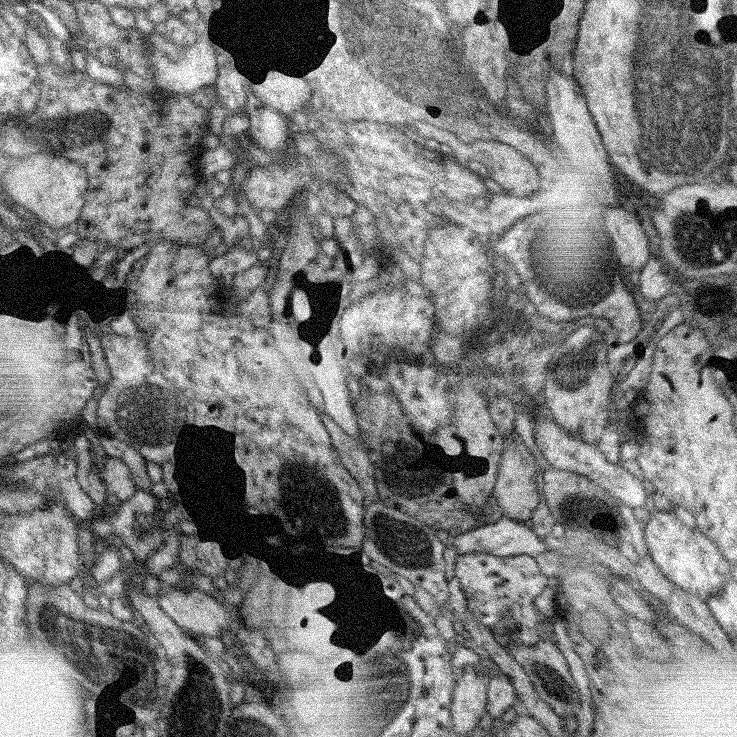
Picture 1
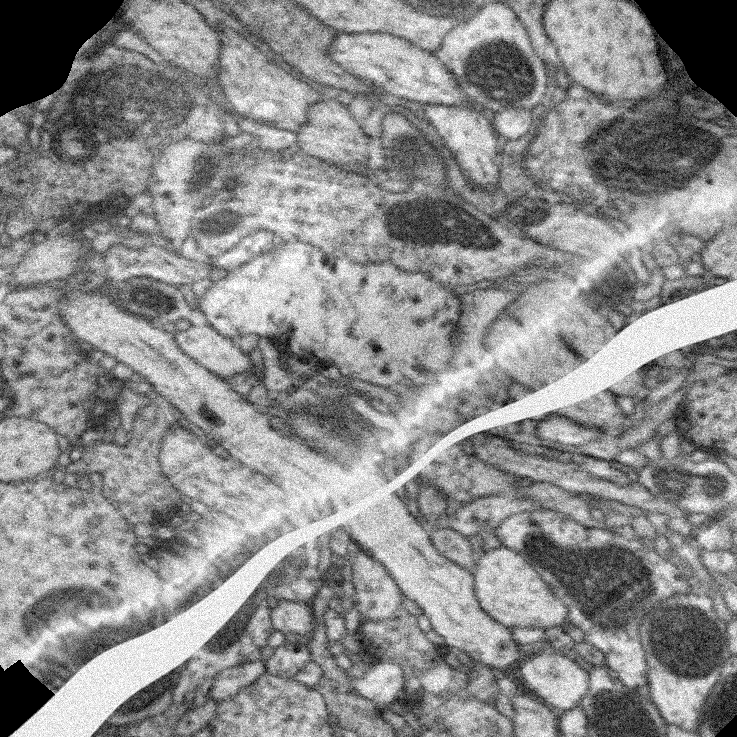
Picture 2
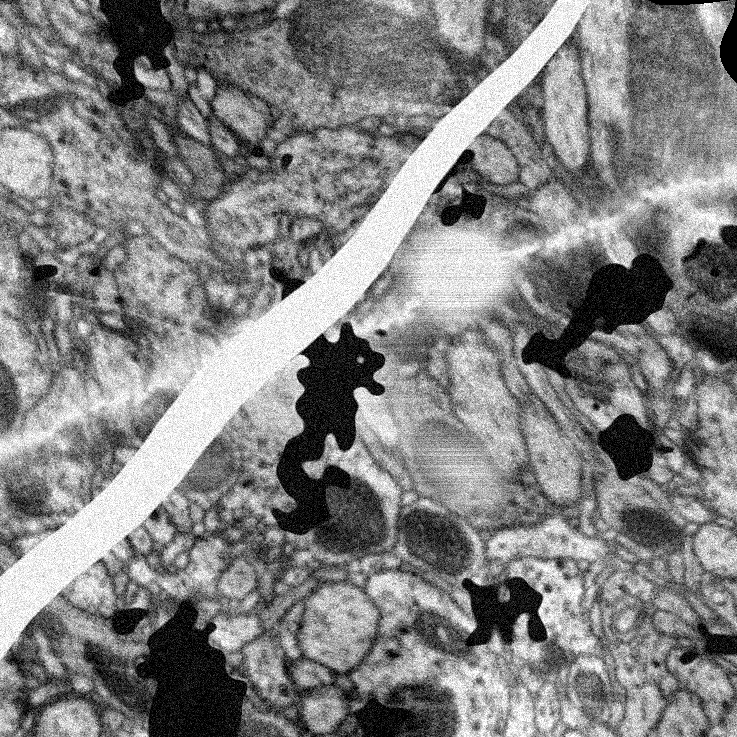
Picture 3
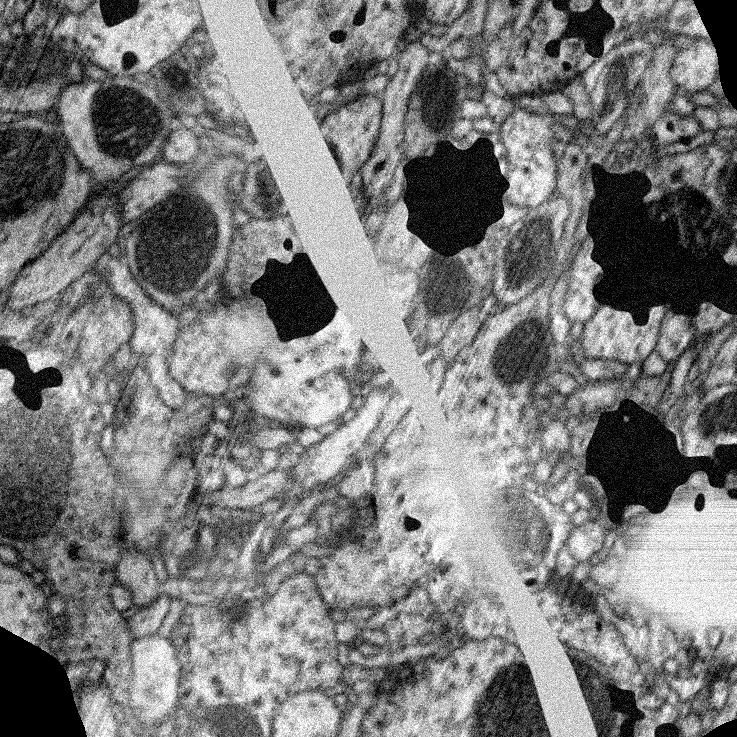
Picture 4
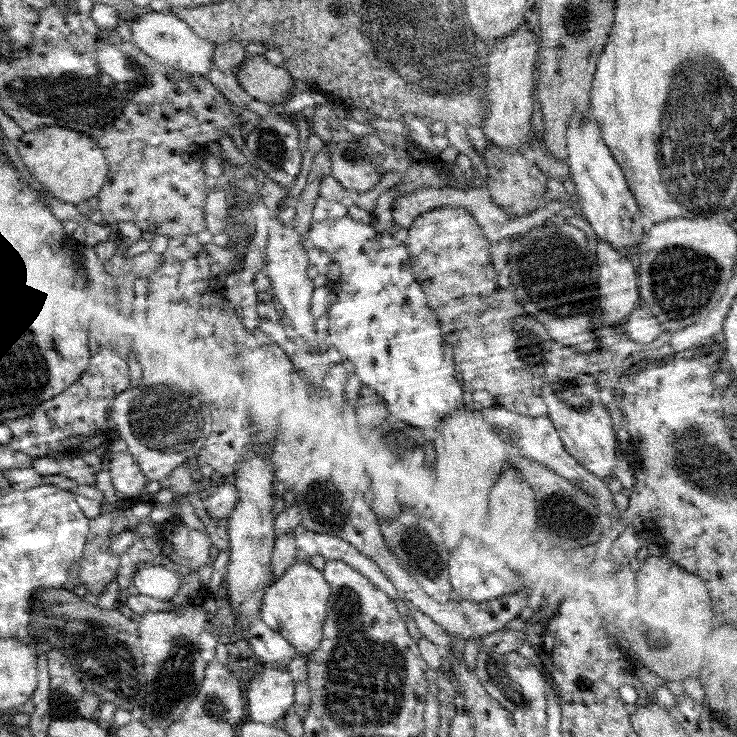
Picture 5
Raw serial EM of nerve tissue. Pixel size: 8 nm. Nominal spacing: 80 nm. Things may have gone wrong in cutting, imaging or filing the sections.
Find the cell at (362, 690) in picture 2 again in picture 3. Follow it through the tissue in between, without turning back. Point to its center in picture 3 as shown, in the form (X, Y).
(233, 634)

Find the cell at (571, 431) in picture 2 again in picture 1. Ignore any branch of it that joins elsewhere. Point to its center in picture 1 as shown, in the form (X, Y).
(499, 586)

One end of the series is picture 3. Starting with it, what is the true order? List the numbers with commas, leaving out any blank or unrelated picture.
3, 1, 4, 5, 2

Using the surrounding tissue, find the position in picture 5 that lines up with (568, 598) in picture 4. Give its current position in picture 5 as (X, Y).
(83, 431)

